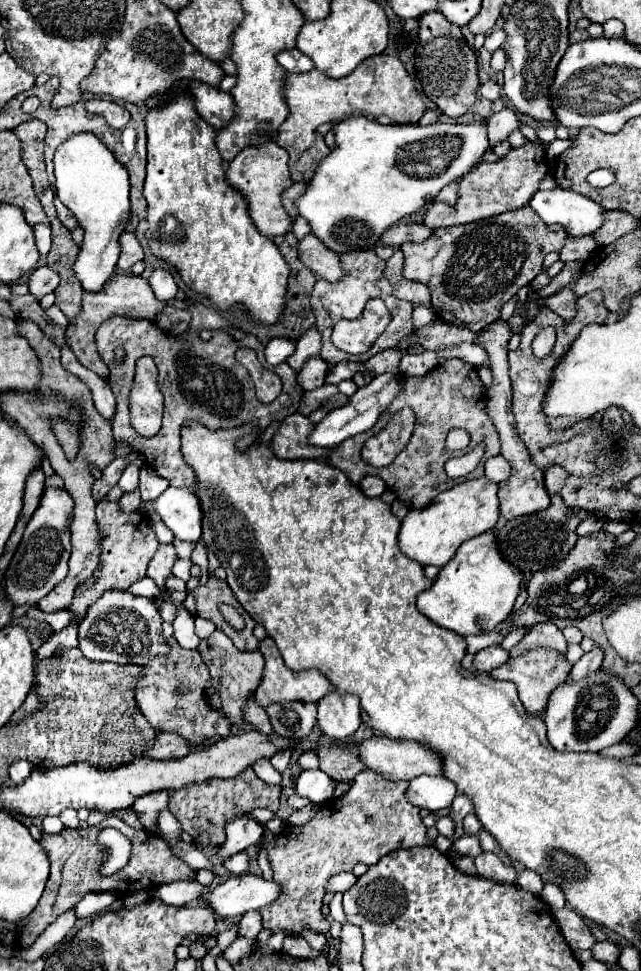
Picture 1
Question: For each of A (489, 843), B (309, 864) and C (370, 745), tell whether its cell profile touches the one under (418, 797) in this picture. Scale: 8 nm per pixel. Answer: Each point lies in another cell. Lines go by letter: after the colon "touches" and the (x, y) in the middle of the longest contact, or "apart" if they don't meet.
A: apart
B: touches (408, 799)
C: touches (425, 774)

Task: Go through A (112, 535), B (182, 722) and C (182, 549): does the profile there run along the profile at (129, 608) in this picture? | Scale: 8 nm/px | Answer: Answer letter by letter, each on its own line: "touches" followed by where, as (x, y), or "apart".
A: touches (101, 595)
B: touches (159, 654)
C: apart

